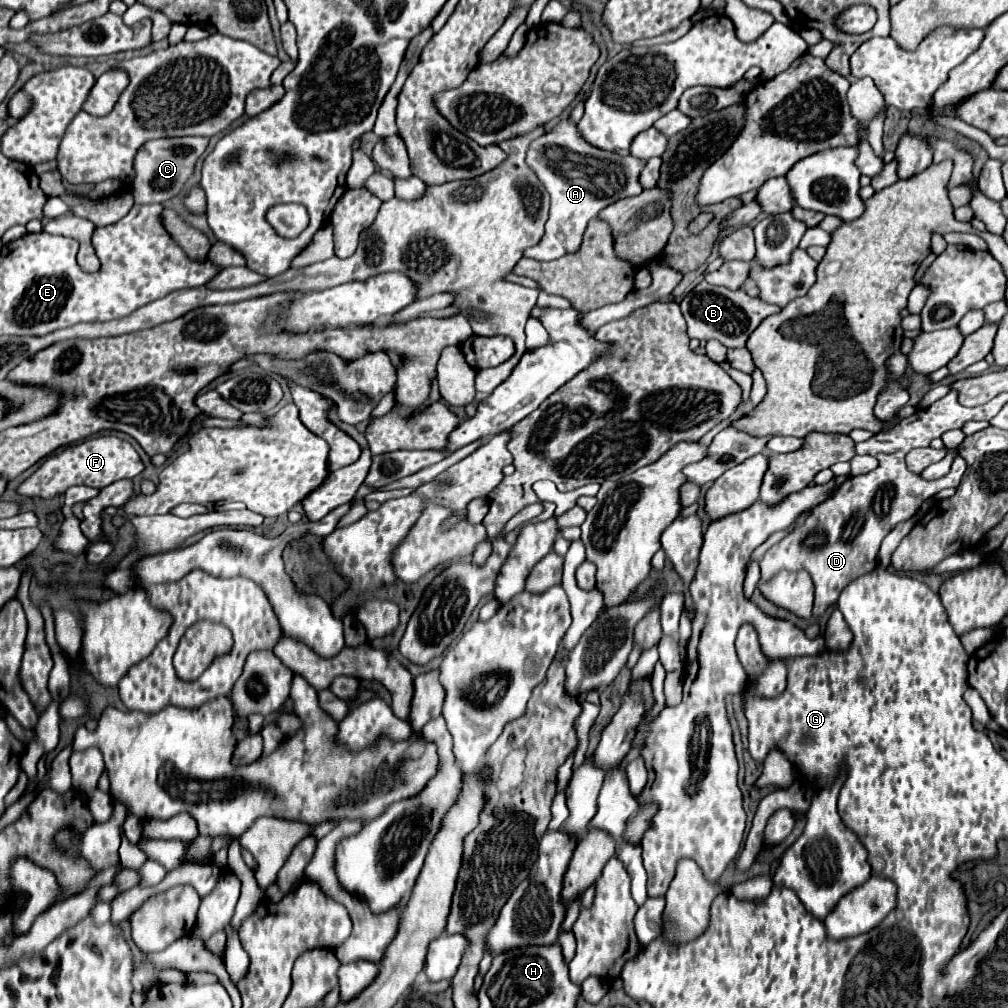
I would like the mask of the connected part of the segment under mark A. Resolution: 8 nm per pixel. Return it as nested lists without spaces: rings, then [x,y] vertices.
[[[563,120],[547,136],[533,140],[527,150],[527,166],[537,174],[551,196],[551,214],[545,224],[543,240],[537,246],[527,248],[525,256],[533,260],[555,260],[577,252],[589,220],[593,220],[609,204],[637,196],[643,190],[639,186],[639,172],[643,170],[643,164],[645,162],[635,160],[633,156],[619,156],[591,148],[585,140],[581,140],[577,128],[569,120]]]

